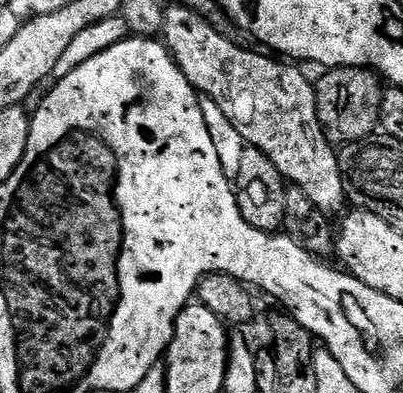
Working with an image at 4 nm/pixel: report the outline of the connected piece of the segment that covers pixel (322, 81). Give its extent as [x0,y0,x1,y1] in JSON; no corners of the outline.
[315,69,383,147]

